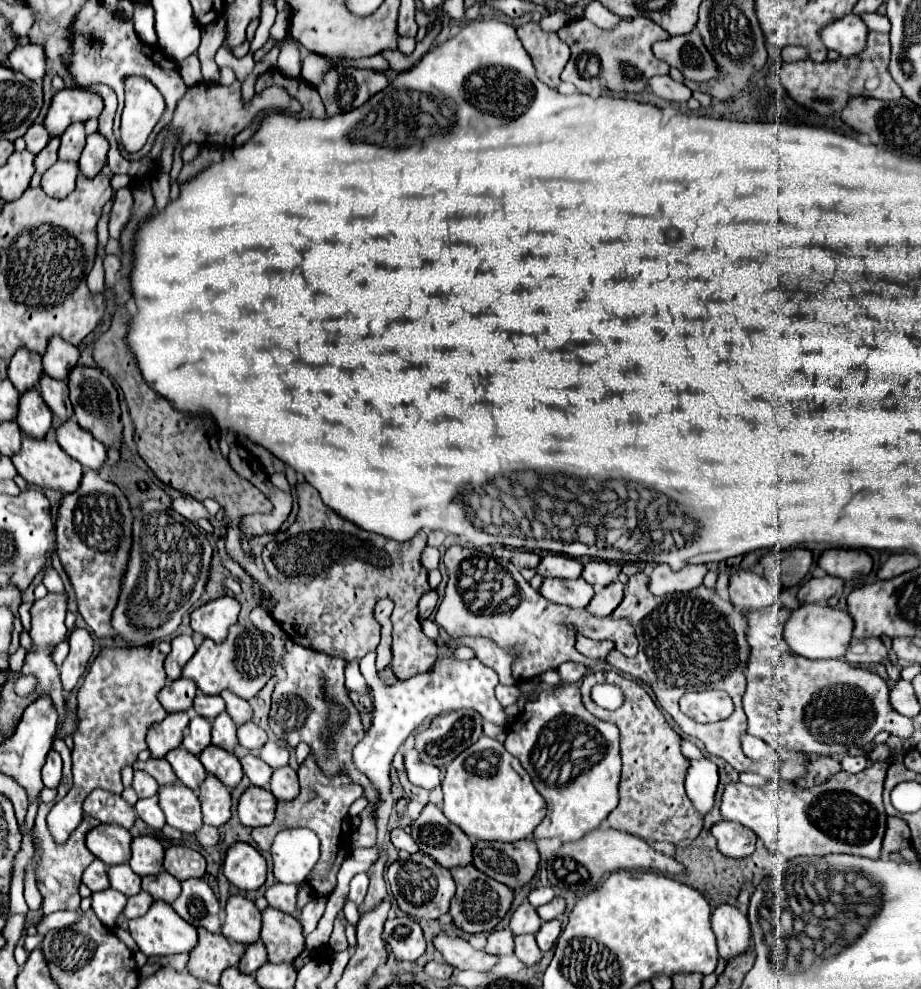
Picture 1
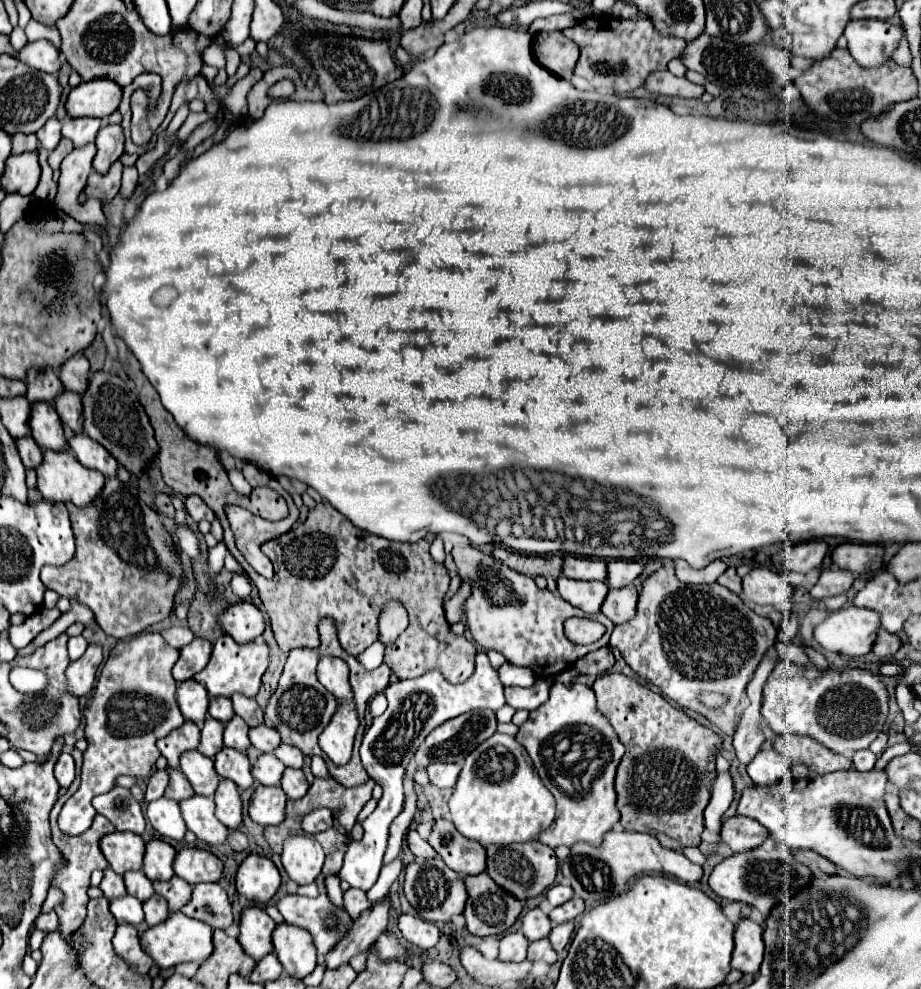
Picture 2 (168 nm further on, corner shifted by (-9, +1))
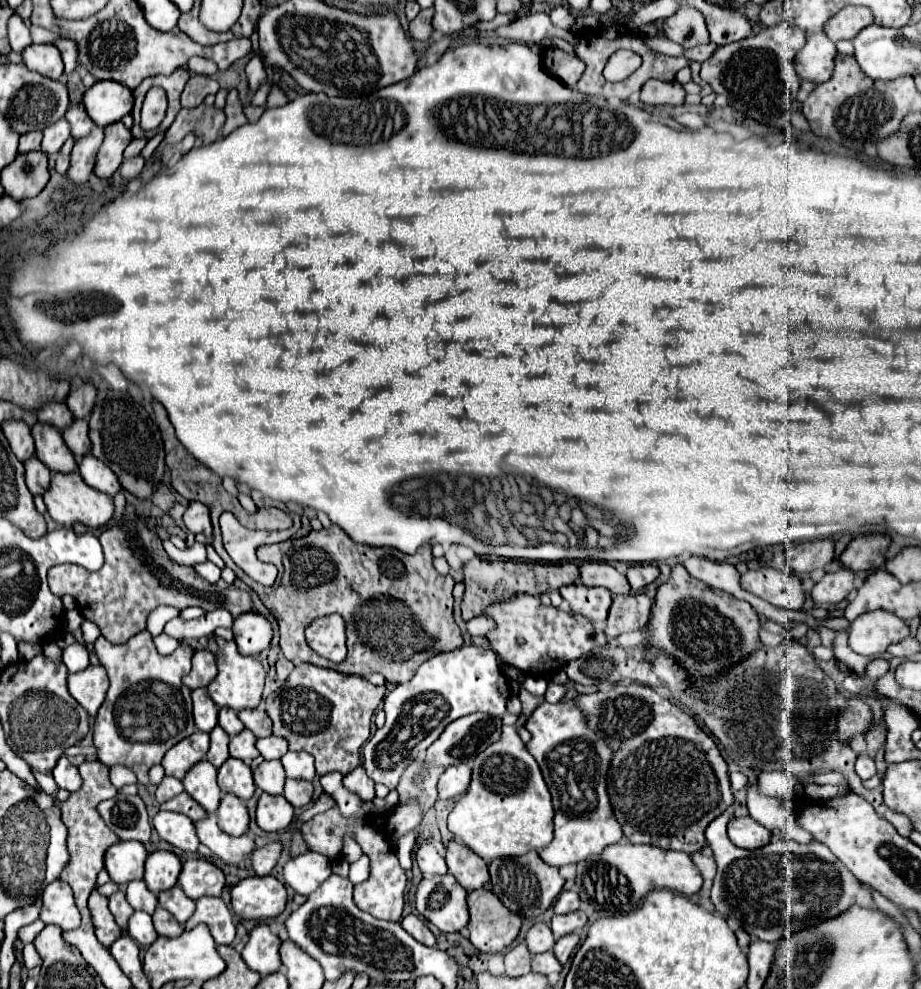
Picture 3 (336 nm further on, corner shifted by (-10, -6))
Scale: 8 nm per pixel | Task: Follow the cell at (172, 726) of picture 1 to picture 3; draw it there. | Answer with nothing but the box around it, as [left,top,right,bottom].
[162,730,210,780]

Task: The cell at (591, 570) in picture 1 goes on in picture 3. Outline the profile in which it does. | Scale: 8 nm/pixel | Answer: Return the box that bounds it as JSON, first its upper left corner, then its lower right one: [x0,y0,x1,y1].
[626,564,660,592]

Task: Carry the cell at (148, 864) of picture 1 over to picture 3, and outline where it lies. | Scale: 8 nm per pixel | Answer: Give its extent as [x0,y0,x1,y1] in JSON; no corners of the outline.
[144,850,182,894]

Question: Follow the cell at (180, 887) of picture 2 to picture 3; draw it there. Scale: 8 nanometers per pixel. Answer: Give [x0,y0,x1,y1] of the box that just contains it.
[158,886,194,924]

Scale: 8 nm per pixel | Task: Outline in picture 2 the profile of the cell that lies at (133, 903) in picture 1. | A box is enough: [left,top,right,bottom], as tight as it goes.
[143,895,169,925]

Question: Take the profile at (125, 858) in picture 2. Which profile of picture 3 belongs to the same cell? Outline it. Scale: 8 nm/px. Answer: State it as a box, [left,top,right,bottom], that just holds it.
[104,840,146,884]

